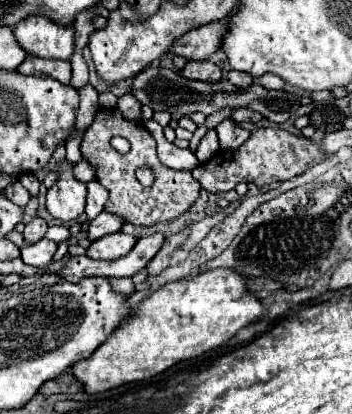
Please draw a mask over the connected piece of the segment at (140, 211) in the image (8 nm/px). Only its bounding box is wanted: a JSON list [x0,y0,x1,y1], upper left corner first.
[82,109,200,225]

